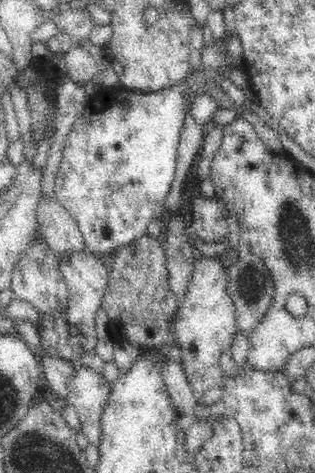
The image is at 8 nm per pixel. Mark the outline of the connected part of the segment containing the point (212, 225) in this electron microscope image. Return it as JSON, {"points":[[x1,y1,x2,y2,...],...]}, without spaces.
{"points":[[196,195,191,198,192,229,194,238,201,244,218,243,229,233,228,216,230,213,216,197]]}

